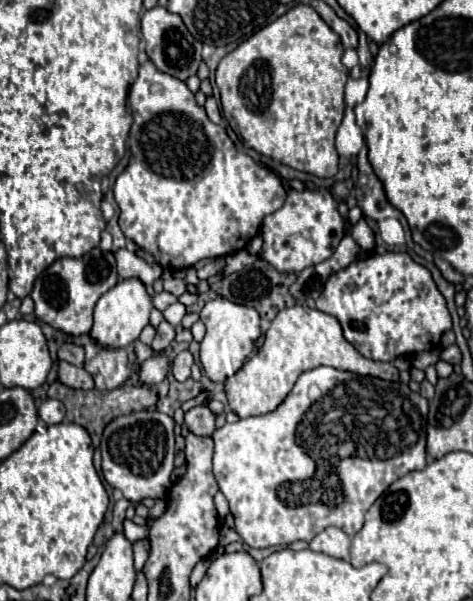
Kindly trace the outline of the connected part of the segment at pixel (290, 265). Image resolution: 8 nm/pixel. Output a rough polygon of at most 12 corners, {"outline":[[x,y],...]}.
{"outline":[[328,189],[288,191],[262,223],[280,273],[332,257],[346,221]]}

